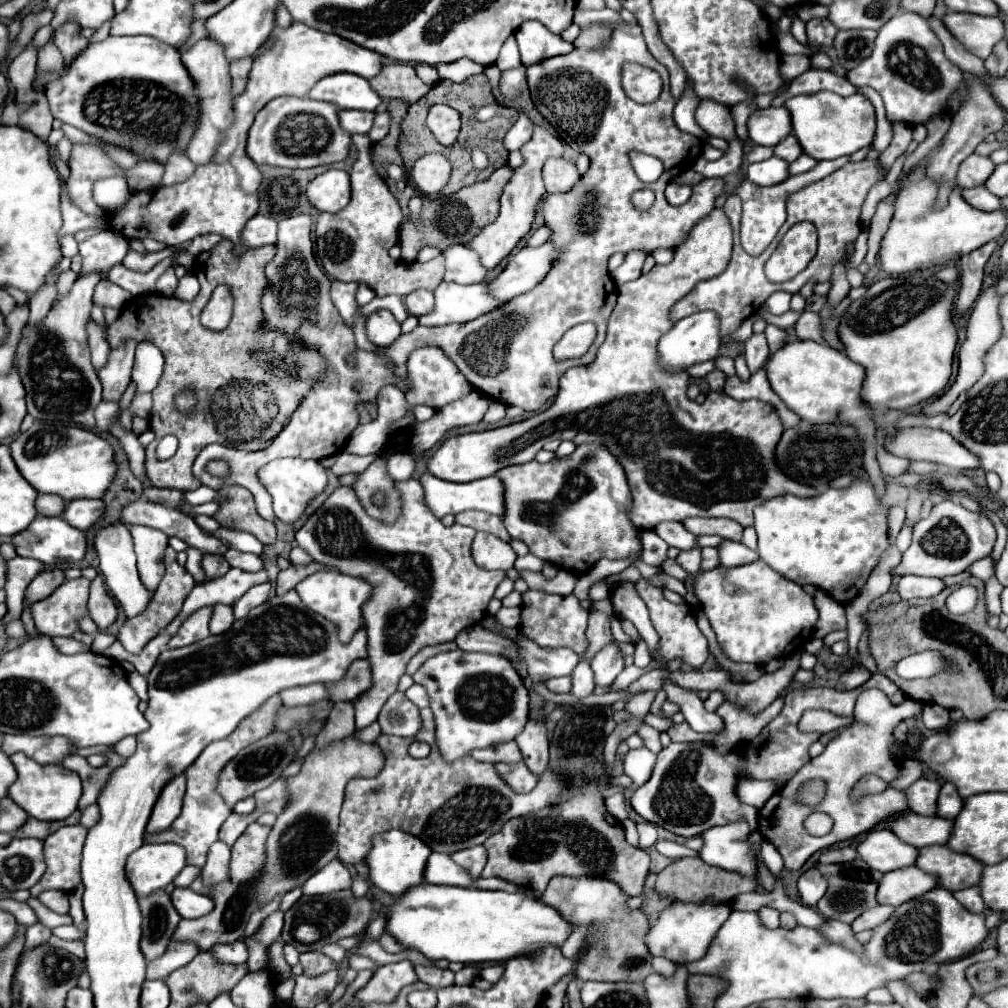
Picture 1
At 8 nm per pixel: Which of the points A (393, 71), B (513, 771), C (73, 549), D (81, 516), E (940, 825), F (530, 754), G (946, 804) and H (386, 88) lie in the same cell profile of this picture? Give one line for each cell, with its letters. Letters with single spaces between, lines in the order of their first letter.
A H
B
C
D
E
F
G

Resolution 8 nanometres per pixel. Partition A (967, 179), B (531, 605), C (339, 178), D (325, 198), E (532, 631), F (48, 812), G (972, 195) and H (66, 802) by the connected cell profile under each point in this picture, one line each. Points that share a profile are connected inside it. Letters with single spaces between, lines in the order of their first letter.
A
B E
C D
F H
G

